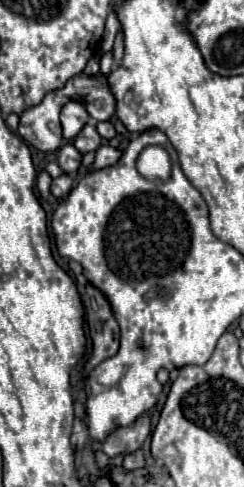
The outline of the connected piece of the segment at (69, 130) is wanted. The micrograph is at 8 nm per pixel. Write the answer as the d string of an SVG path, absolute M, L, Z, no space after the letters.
M68 101L62 111L60 111L60 123L62 123L62 133L64 133L64 139L70 141L74 139L80 129L88 123L88 111L86 107L80 103L80 101Z

